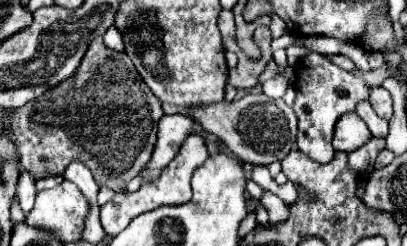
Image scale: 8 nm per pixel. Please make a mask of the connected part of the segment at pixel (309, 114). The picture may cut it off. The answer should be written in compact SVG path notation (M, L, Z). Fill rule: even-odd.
M308 52L298 64L296 64L296 100L292 104L294 114L298 116L298 136L296 146L300 152L304 152L308 158L326 164L334 156L332 148L332 136L334 126L340 116L354 112L356 104L362 100L368 100L368 84L362 76L356 76L352 72L342 70L334 62L330 62L326 56L318 52Z

